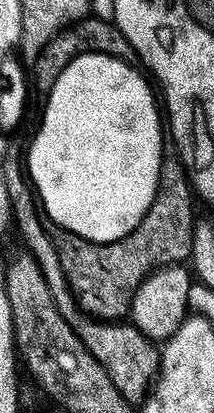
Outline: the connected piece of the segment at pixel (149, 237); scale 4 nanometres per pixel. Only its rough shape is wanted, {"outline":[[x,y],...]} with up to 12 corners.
{"outline":[[161,127],[155,199],[99,244],[50,230],[77,304],[122,320],[147,274],[192,256],[192,186]]}

